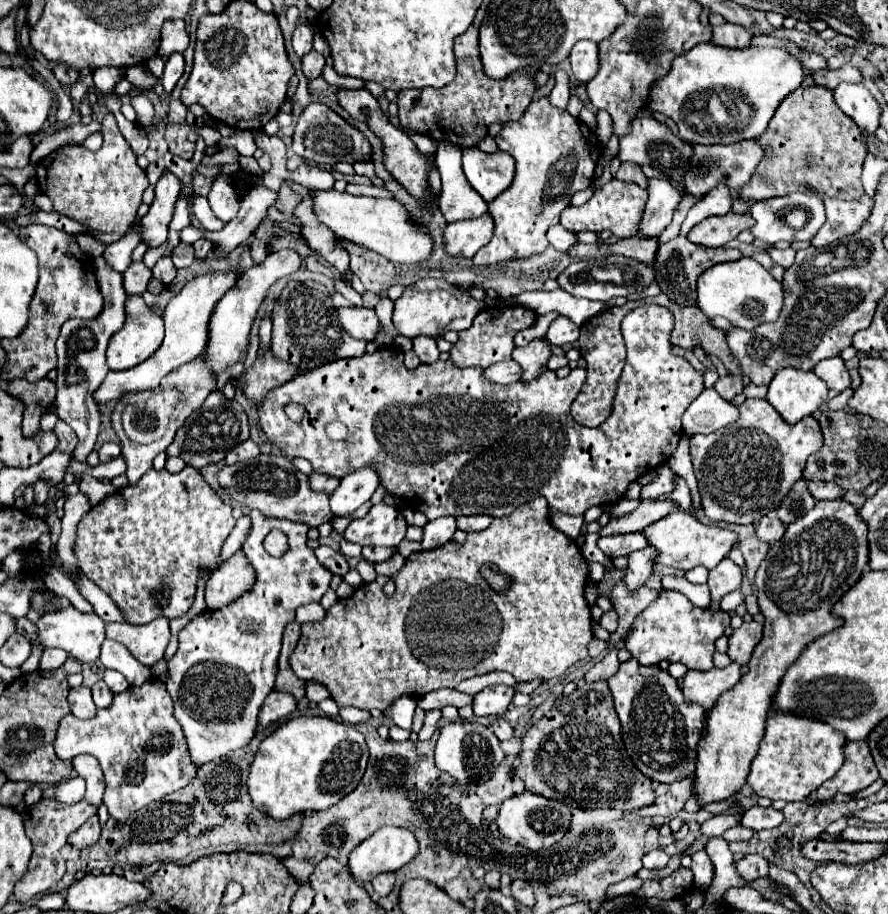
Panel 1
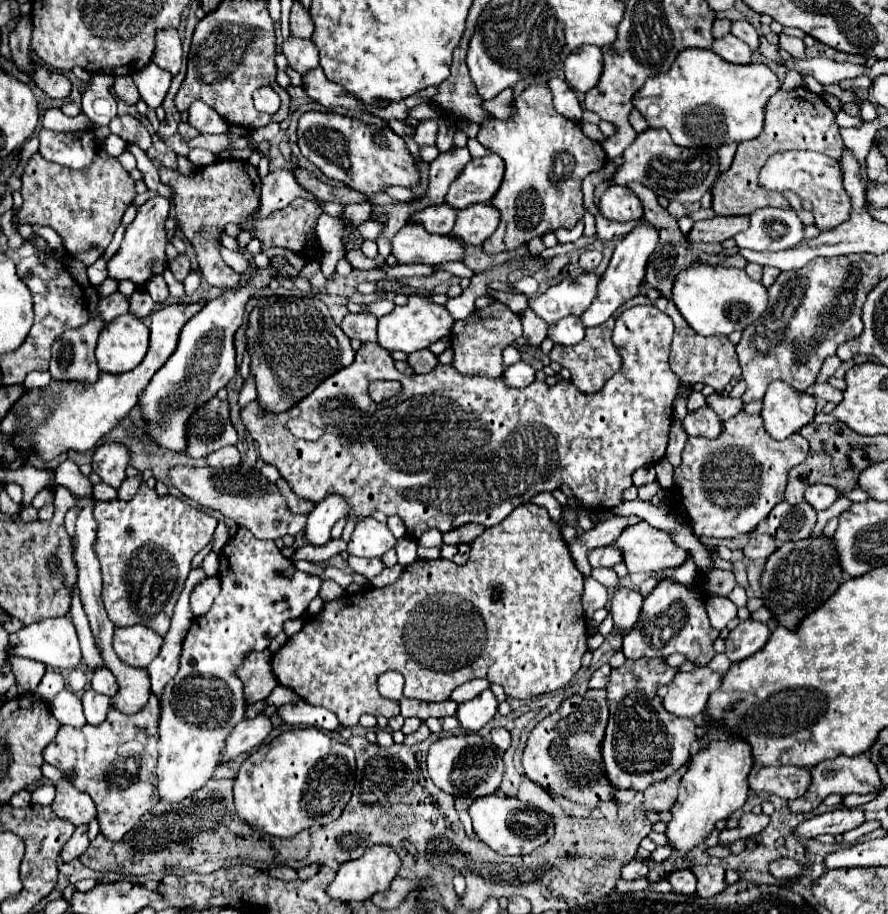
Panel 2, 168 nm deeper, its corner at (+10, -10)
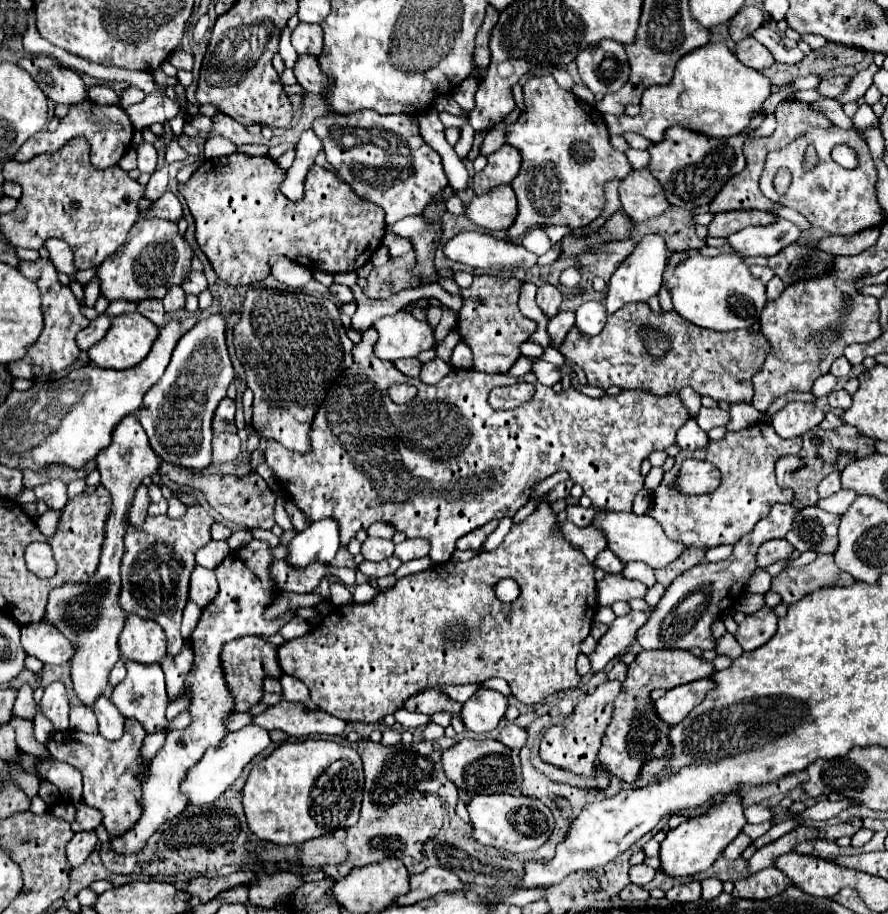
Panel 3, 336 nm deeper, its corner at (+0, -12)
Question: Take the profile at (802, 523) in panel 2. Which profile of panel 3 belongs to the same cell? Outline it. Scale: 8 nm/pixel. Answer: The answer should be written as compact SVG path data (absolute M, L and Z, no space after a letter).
M806 507L796 515L786 539L798 551L816 551L818 555L834 553L838 547L840 519L818 507Z

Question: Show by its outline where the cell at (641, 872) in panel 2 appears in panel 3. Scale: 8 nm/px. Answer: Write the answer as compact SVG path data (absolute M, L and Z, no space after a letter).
M644 863L630 867L630 881L632 881L634 885L638 885L638 887L648 885L648 883L654 879L654 875L656 875L656 871L650 869L650 867L646 867Z

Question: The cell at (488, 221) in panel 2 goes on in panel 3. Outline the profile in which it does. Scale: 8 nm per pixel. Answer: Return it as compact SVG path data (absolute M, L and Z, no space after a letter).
M500 185L484 195L476 195L466 211L466 217L470 221L488 231L510 229L516 215L516 195L510 185Z

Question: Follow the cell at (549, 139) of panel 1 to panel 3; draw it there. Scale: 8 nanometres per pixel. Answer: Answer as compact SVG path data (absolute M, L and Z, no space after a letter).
M552 75L532 77L524 83L524 113L508 127L506 143L522 153L522 167L512 189L518 197L518 217L508 229L510 239L540 225L586 227L606 207L604 183L624 179L632 165L610 145L610 133L600 111L582 103L572 91L558 87Z

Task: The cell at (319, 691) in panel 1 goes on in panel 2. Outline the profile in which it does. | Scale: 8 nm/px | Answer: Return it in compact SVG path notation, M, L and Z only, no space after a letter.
M278 685L278 687L270 693L270 697L266 699L266 703L270 703L270 705L288 705L288 703L294 703L294 701L298 701L298 699L300 699L300 697L298 697L292 689Z

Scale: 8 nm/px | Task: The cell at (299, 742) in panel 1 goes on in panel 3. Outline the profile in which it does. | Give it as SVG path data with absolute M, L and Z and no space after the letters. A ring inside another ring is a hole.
M298 741L298 743L282 743L274 753L262 759L248 775L248 781L242 789L242 805L248 829L264 841L274 845L300 845L308 839L316 839L338 829L348 829L356 825L360 817L360 803L364 791L364 771L360 755L346 745L334 741ZM338 761L338 767L330 767Z

